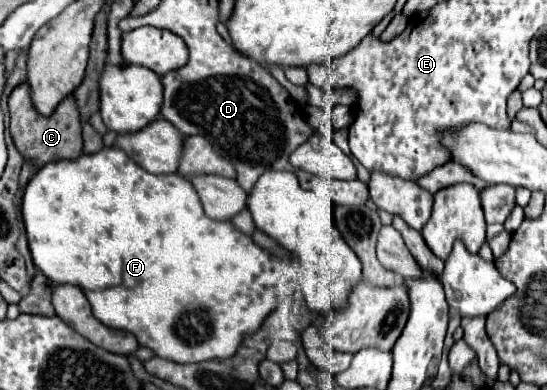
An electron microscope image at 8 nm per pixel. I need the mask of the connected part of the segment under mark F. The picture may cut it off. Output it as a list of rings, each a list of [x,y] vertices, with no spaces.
[[[118,146],[102,148],[96,154],[82,154],[76,160],[56,160],[56,162],[44,164],[42,168],[36,170],[36,174],[24,186],[20,210],[22,210],[22,220],[24,220],[24,228],[26,228],[32,262],[42,274],[46,274],[54,284],[72,284],[72,286],[82,288],[92,306],[94,316],[104,326],[128,330],[138,338],[140,346],[152,348],[156,356],[162,356],[168,360],[178,360],[180,364],[234,356],[236,348],[242,342],[242,336],[256,332],[260,328],[260,324],[264,322],[264,318],[280,304],[280,300],[290,296],[296,290],[296,280],[300,274],[296,260],[290,262],[290,260],[272,258],[266,250],[258,248],[250,236],[236,230],[232,226],[232,222],[210,220],[204,214],[200,198],[190,180],[182,178],[180,174],[160,174],[160,176],[150,174],[144,168],[140,168],[140,164],[130,160],[130,156]]]

